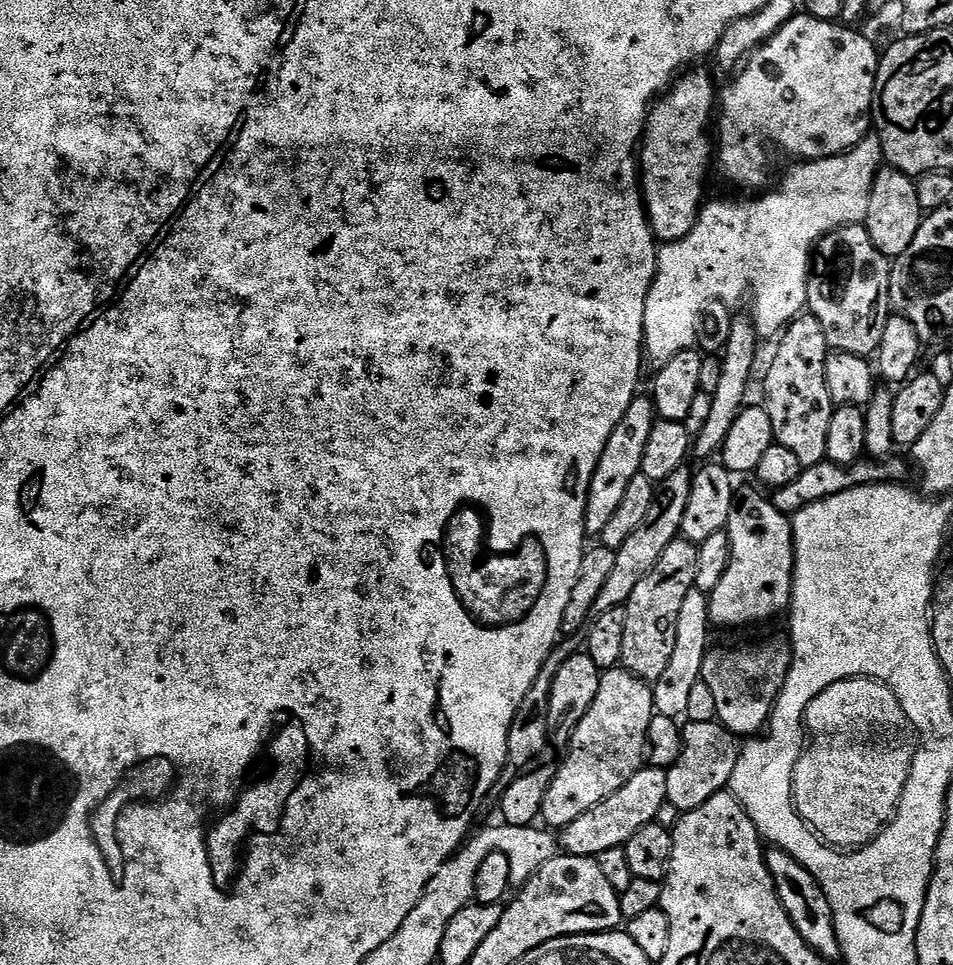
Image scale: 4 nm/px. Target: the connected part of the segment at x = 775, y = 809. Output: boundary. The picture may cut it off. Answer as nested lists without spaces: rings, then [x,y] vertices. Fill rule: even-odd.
[[[779,696],[772,718],[766,725],[766,734],[749,739],[745,743],[748,745],[739,749],[730,785],[732,795],[744,807],[761,837],[769,845],[786,850],[792,858],[800,852],[800,844],[796,844],[796,840],[800,840],[804,832],[813,832],[800,817],[796,798],[792,795],[796,763],[800,761],[800,753],[806,743],[805,728],[804,711],[792,708],[788,700]]]

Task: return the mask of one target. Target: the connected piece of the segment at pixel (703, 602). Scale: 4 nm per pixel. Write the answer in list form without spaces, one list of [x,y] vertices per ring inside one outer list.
[[[694,587],[682,602],[682,611],[678,613],[678,638],[674,642],[674,655],[670,658],[670,666],[666,666],[662,678],[658,678],[652,688],[652,702],[659,715],[683,717],[692,688],[702,678],[700,671],[704,665],[704,656],[710,647],[708,597],[709,593],[699,592]]]

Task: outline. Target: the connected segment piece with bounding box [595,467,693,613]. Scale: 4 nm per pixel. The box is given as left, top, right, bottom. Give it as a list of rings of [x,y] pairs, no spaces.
[[[687,467],[678,469],[670,478],[662,482],[655,502],[650,506],[650,514],[646,514],[646,522],[622,542],[622,546],[616,549],[614,558],[614,570],[610,578],[606,578],[606,586],[602,586],[602,594],[598,594],[598,602],[595,606],[597,613],[615,608],[623,608],[628,603],[630,594],[634,594],[634,586],[654,570],[654,566],[662,558],[662,550],[670,546],[680,536],[680,523],[682,514],[686,514],[686,502],[690,502],[690,490],[692,489],[693,473]]]

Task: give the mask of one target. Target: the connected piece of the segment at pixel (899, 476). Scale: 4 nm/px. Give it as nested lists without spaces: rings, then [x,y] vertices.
[[[899,454],[885,456],[882,460],[861,458],[853,464],[836,464],[832,460],[825,459],[809,468],[801,468],[798,478],[789,482],[786,486],[775,489],[771,493],[772,505],[786,517],[795,516],[798,510],[806,510],[814,502],[822,502],[826,498],[834,498],[834,494],[842,494],[851,488],[866,486],[867,484],[891,484],[893,482],[907,481],[910,464],[907,459],[903,460]]]

